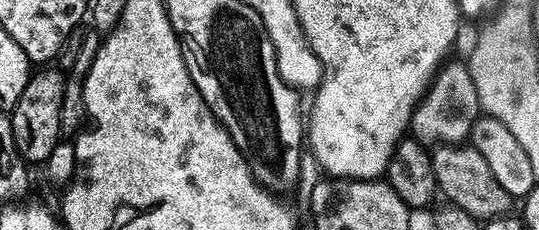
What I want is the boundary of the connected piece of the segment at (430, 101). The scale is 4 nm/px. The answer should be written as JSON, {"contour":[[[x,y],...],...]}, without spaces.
{"contour":[[[463,60],[451,61],[436,73],[427,92],[421,96],[419,105],[412,112],[411,136],[423,141],[428,147],[467,142],[476,118],[482,113],[478,91],[474,91],[474,79],[470,79],[467,64]]]}

